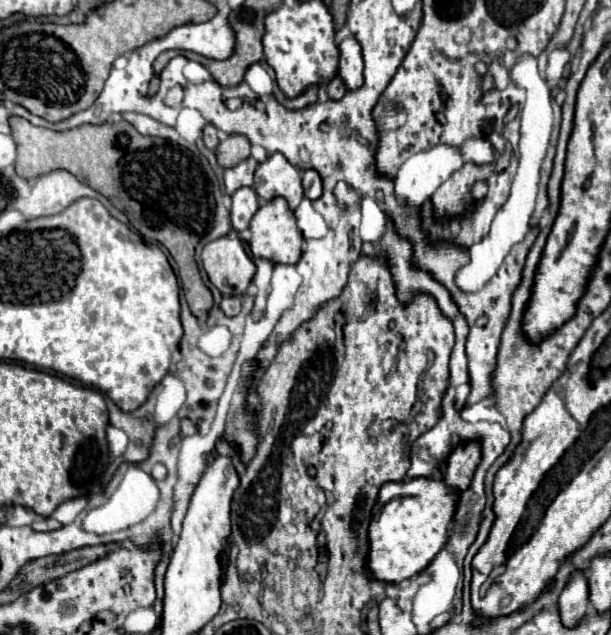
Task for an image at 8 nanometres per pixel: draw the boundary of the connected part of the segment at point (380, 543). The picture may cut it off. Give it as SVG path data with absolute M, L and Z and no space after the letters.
M467 443L459 445L449 457L449 473L447 477L435 479L411 479L411 481L395 481L383 485L379 493L379 501L375 505L375 513L369 529L369 561L367 571L371 577L385 583L401 583L403 579L411 579L421 573L435 555L447 543L447 525L455 517L457 495L461 489L467 489L473 477L477 463L481 461L479 445Z

